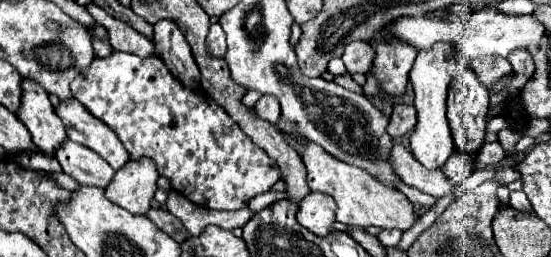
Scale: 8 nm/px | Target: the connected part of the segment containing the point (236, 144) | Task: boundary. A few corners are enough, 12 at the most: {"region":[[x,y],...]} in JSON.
{"region":[[157,56],[71,90],[197,206],[239,210],[277,164]]}

